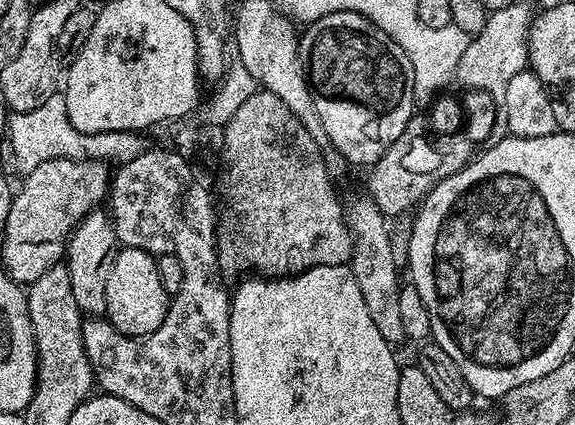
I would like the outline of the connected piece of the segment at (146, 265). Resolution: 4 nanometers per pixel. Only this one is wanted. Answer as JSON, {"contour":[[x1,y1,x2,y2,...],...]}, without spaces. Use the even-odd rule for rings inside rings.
{"contour":[[121,246,114,257,114,269,106,280,106,309,109,323,126,335,148,336,162,325,166,317,170,296,162,289,162,277,158,277,157,256,149,251]]}

